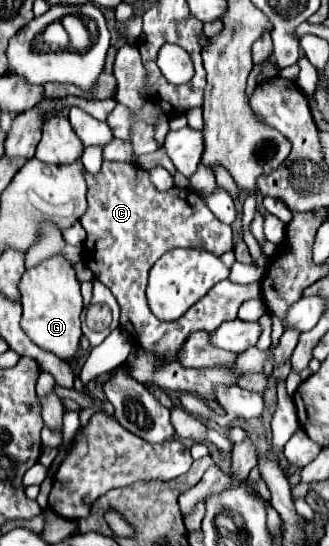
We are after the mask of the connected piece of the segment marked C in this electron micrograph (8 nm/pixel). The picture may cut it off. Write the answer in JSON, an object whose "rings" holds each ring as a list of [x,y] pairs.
{"rings":[[[102,162],[102,168],[98,174],[90,174],[84,170],[84,178],[88,184],[88,212],[80,218],[80,224],[86,230],[86,240],[84,240],[84,258],[86,258],[86,266],[94,272],[94,280],[104,282],[104,286],[108,286],[108,290],[112,290],[114,298],[118,300],[120,308],[122,308],[122,316],[120,316],[120,328],[128,332],[128,336],[144,350],[160,354],[162,358],[172,358],[178,360],[176,354],[180,352],[180,346],[186,342],[190,332],[196,330],[206,330],[212,332],[216,330],[222,322],[234,320],[238,314],[238,308],[244,300],[261,299],[261,281],[251,284],[242,285],[232,283],[230,280],[219,282],[204,296],[204,302],[196,302],[188,314],[184,314],[182,318],[174,320],[174,322],[160,322],[148,308],[146,302],[146,282],[148,282],[148,272],[154,266],[154,262],[166,254],[172,248],[204,248],[208,252],[214,254],[224,254],[226,250],[232,250],[232,228],[222,224],[212,210],[208,210],[208,206],[204,206],[204,200],[200,194],[196,194],[194,190],[184,190],[184,188],[170,188],[168,192],[158,192],[150,178],[148,172],[142,170],[136,164],[130,162]]]}

